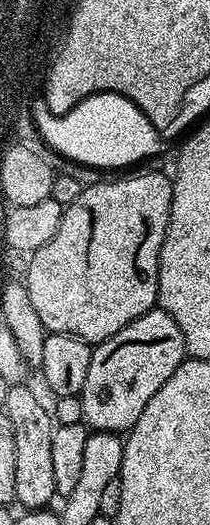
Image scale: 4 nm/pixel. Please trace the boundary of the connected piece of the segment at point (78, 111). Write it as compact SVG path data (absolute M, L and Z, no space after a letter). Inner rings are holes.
M99 92L62 114L51 112L47 104L39 102L34 105L33 117L35 127L48 147L60 156L102 170L123 168L146 156L155 156L165 142L160 129L145 118L141 109L115 92Z

